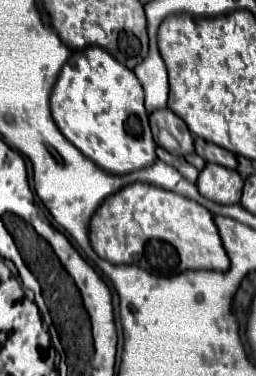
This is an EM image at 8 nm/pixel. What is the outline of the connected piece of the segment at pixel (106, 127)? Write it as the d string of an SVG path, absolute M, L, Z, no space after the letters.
M85 47L81 51L75 51L67 59L51 93L51 117L59 127L59 131L85 157L89 157L95 165L99 165L109 173L125 175L125 173L149 167L157 161L155 157L157 145L153 141L153 135L149 129L149 115L143 105L143 87L131 69L121 65L101 47Z

